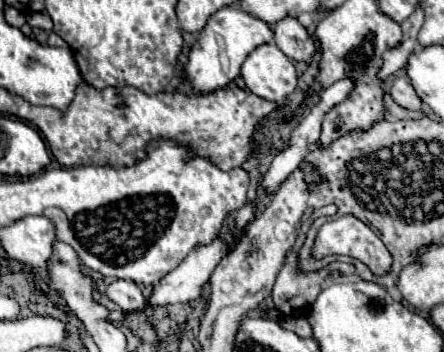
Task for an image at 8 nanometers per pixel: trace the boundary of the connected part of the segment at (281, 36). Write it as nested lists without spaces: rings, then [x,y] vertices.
[[[286,17],[274,25],[274,43],[290,59],[310,63],[316,53],[316,43],[298,19]]]

